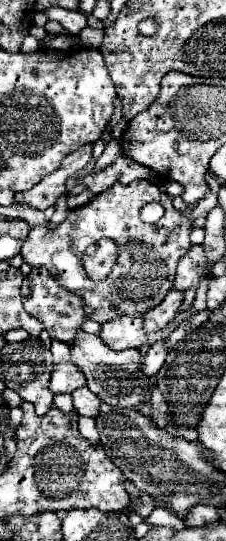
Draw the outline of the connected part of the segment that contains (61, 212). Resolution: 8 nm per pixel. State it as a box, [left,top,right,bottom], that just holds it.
[50,193,69,225]

